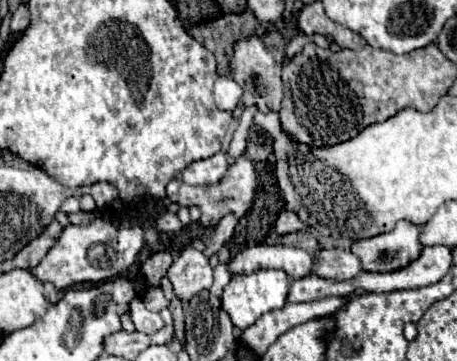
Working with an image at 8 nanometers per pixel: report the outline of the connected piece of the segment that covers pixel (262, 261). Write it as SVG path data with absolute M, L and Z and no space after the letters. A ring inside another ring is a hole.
M255 245L239 251L227 263L231 275L251 275L261 269L283 269L289 279L313 275L313 255L293 245Z

